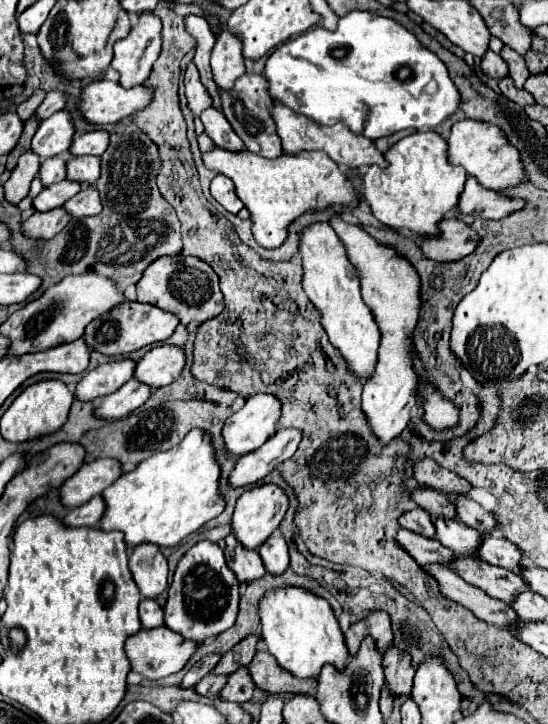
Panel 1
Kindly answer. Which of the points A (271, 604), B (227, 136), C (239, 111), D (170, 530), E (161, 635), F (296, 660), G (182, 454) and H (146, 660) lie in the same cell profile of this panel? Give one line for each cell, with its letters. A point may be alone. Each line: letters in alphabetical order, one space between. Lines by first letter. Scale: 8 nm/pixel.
A F
B
C
D G
E H

